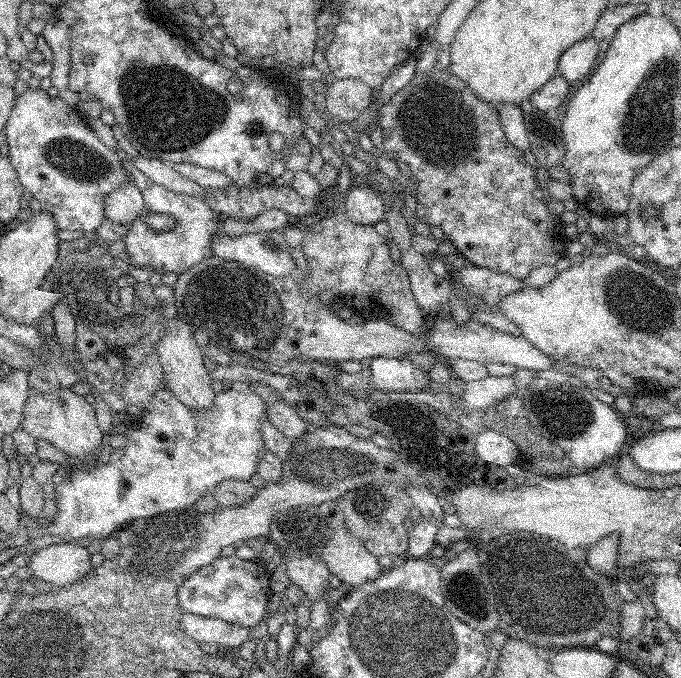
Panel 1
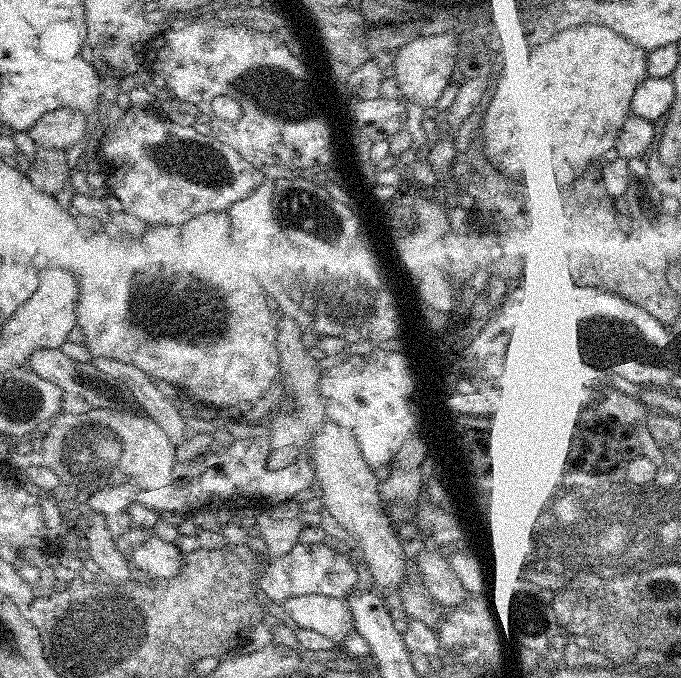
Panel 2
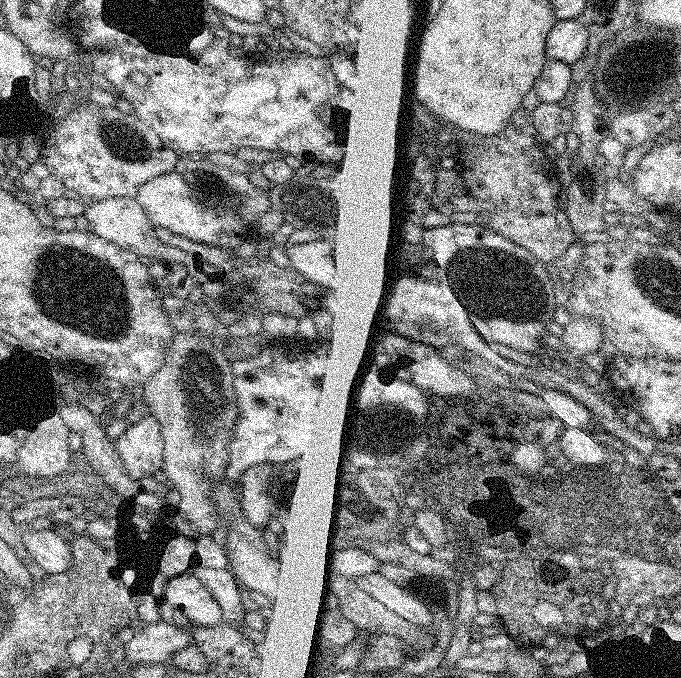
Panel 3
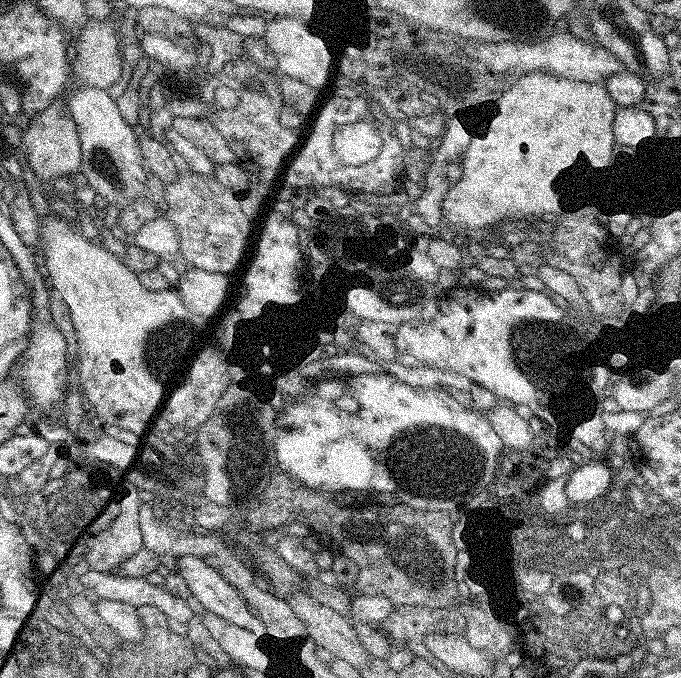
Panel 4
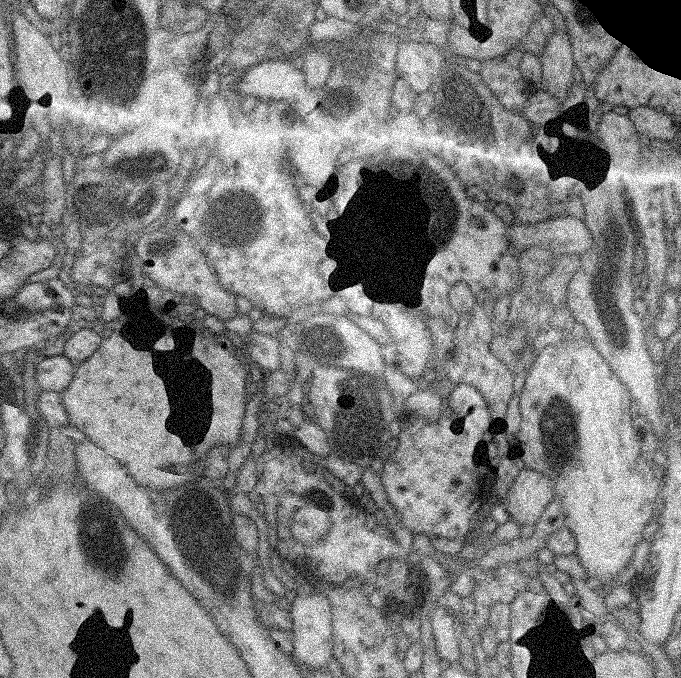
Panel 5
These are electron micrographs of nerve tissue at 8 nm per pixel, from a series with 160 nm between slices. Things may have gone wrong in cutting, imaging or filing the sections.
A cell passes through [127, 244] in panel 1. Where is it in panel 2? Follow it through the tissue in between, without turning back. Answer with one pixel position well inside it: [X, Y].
[255, 229]

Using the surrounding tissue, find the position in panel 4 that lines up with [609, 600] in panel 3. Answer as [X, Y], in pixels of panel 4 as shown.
[633, 618]

